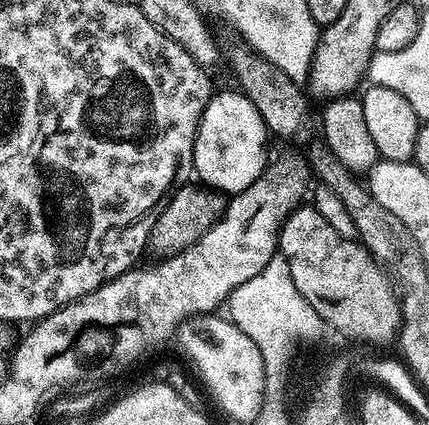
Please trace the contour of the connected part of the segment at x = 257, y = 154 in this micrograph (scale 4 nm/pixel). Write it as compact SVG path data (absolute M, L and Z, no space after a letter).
M217 90L208 100L196 130L196 140L190 160L196 166L196 175L201 184L229 196L245 191L263 173L269 162L268 139L270 132L265 127L258 109L239 90Z

